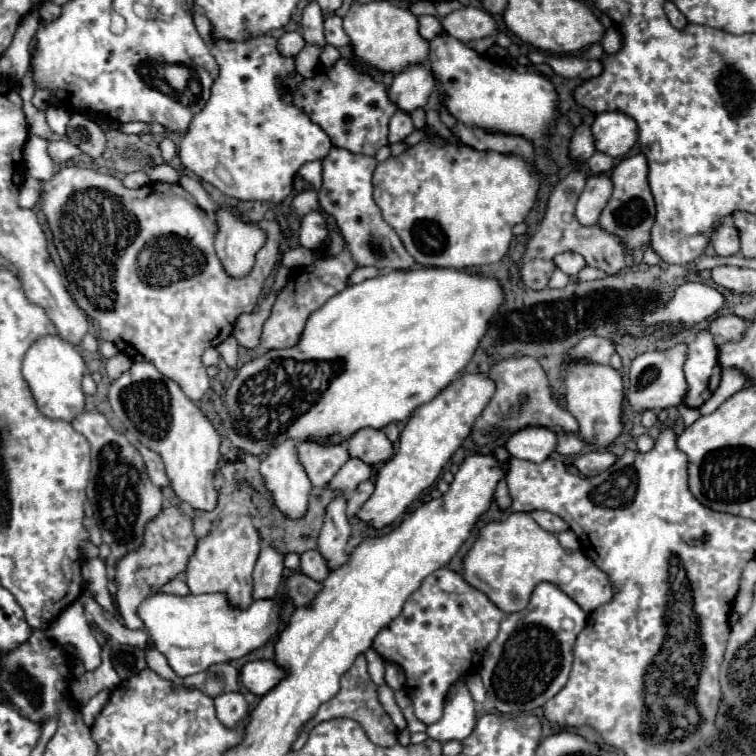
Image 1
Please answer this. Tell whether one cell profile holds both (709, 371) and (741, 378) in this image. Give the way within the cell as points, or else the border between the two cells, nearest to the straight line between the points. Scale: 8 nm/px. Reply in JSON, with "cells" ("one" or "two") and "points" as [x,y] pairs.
{"cells":"two","points":[[700,409],[700,407],[713,395],[713,392],[715,392],[715,390],[719,387],[722,378],[722,369]]}

